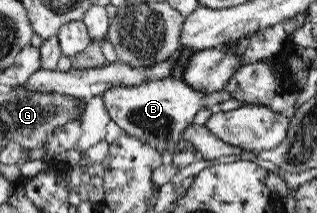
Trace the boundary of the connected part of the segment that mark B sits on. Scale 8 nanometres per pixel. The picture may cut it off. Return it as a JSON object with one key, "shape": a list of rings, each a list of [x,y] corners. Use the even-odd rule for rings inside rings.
{"shape":[[[166,76],[162,80],[146,80],[142,84],[114,84],[102,92],[102,101],[114,121],[125,134],[135,136],[162,152],[165,148],[172,151],[174,144],[182,138],[182,132],[194,121],[200,106],[217,108],[220,100],[230,100],[228,91],[218,91],[204,95],[186,86],[180,79]]]}

